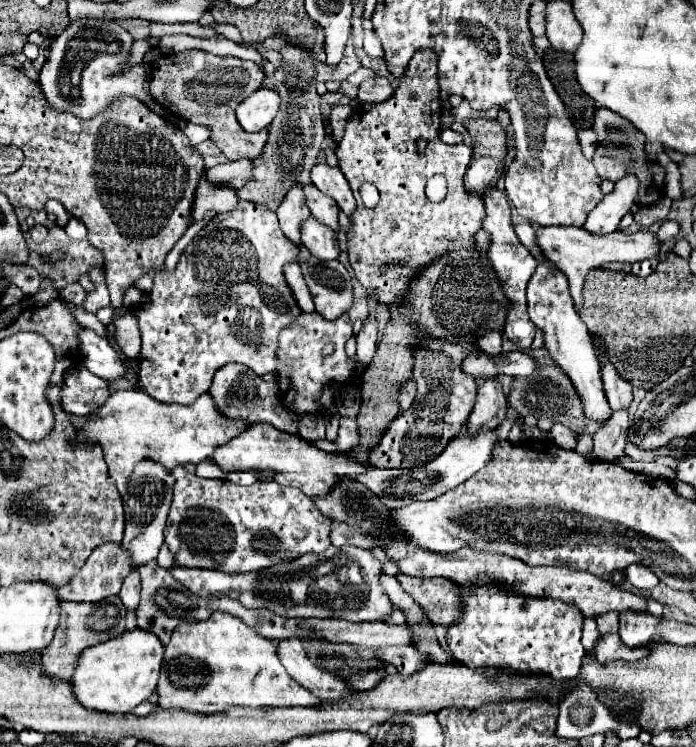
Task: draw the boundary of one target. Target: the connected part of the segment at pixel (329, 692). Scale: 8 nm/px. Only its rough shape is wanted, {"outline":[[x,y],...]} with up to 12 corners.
{"outline":[[284,640],[278,658],[322,702],[354,692],[308,660],[300,640]]}

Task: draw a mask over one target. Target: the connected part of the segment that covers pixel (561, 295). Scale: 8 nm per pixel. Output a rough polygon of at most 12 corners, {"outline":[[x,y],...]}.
{"outline":[[538,262],[528,318],[584,416],[612,416],[568,278]]}

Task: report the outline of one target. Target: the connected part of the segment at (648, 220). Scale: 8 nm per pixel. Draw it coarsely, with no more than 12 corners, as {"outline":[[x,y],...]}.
{"outline":[[660,198],[658,204],[638,208],[634,220],[648,228],[666,220],[672,200]]}

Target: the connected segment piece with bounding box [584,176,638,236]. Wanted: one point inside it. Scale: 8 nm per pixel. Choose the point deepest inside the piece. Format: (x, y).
(605, 218)

